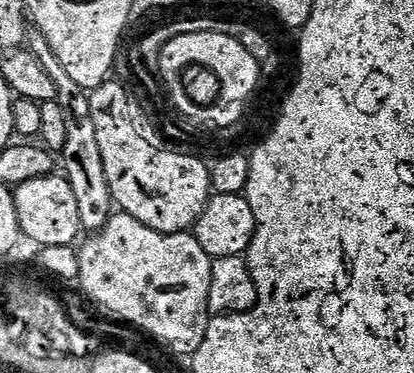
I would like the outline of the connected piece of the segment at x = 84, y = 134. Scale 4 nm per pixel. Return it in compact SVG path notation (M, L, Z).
M35 32L29 38L28 49L42 64L44 71L52 75L52 83L56 83L58 88L57 101L65 109L67 121L67 143L60 152L61 160L66 160L64 176L76 195L81 228L86 231L97 231L110 222L116 212L116 206L112 199L112 191L108 187L108 175L104 175L104 159L100 159L100 142L96 140L96 123L92 123L92 107L87 90L82 89L76 83L76 79L68 75L68 71L64 71L60 59L56 59L52 47L48 47L42 33Z

